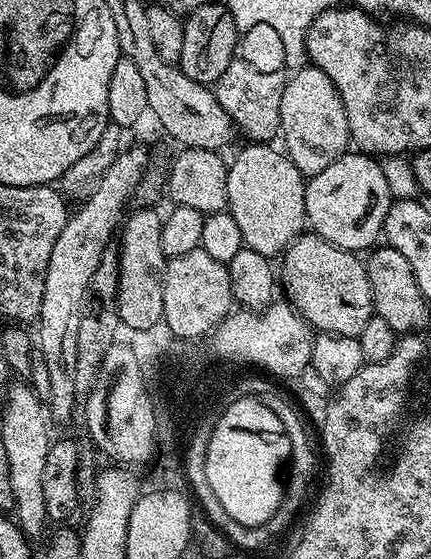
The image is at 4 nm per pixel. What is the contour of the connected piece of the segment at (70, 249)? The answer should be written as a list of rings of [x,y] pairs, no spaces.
[[[144,146],[123,148],[112,167],[108,167],[108,171],[104,171],[102,178],[93,186],[86,203],[76,213],[71,212],[67,216],[64,231],[60,231],[60,236],[52,247],[52,259],[48,259],[48,275],[44,275],[44,299],[40,299],[36,322],[36,349],[48,363],[51,387],[48,412],[51,418],[72,416],[74,400],[79,400],[80,395],[76,391],[76,355],[82,308],[86,306],[86,295],[92,283],[92,275],[96,275],[104,251],[111,248],[110,236],[113,233],[115,236],[123,220],[122,208],[128,203],[131,204],[134,189],[148,172],[146,164],[149,161],[150,157],[146,154]]]

